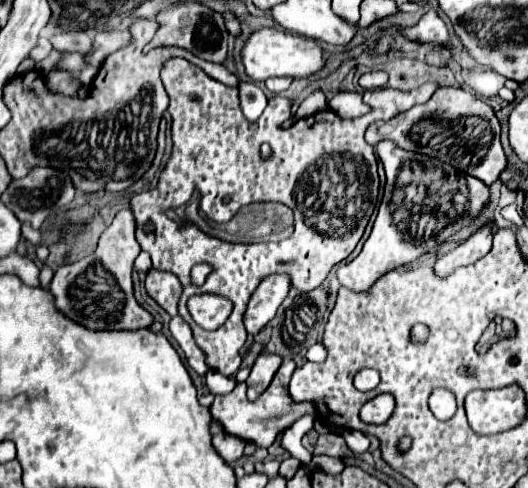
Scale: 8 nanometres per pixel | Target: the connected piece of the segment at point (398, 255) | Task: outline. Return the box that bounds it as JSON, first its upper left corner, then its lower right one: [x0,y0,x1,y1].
[337,191,423,291]

